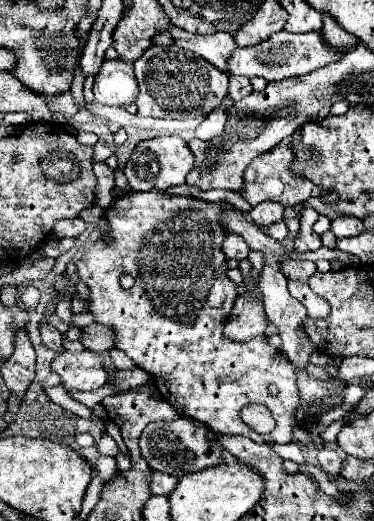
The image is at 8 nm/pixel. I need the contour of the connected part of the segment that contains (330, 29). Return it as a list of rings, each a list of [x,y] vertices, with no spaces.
[[[323,16],[325,28],[323,28],[323,38],[329,46],[333,46],[339,52],[347,52],[349,48],[353,48],[357,44],[357,38],[349,32],[345,32],[331,16]]]

